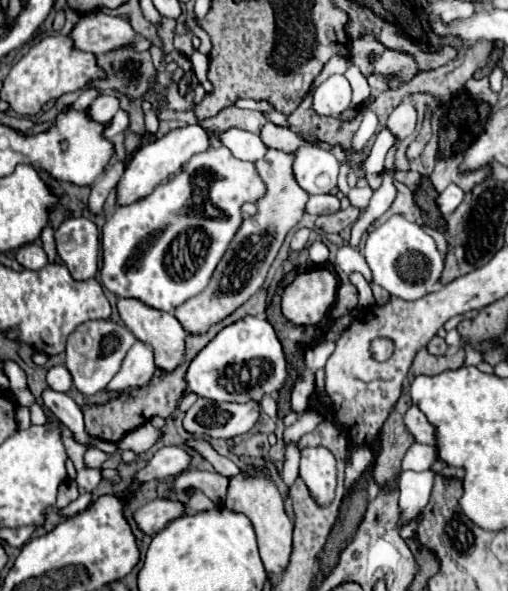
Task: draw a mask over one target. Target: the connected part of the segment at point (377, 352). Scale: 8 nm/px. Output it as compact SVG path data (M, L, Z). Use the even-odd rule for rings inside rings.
M375 339L371 343L371 353L373 353L373 357L377 361L387 361L391 357L391 353L393 353L393 345L391 345L389 339Z

